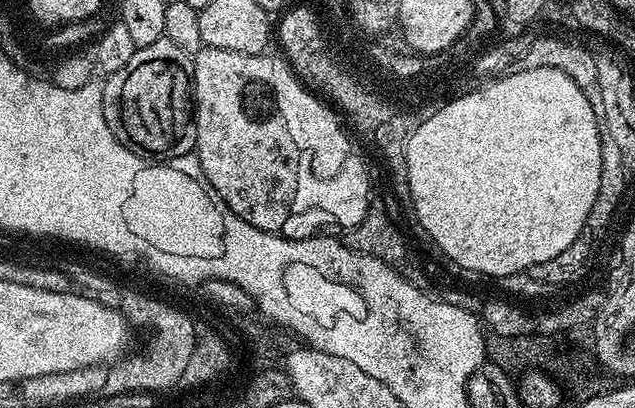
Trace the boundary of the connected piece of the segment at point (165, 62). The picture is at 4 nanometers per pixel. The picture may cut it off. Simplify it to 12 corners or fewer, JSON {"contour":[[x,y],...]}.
{"contour":[[167,39],[102,81],[109,130],[159,162],[195,146],[193,60]]}

